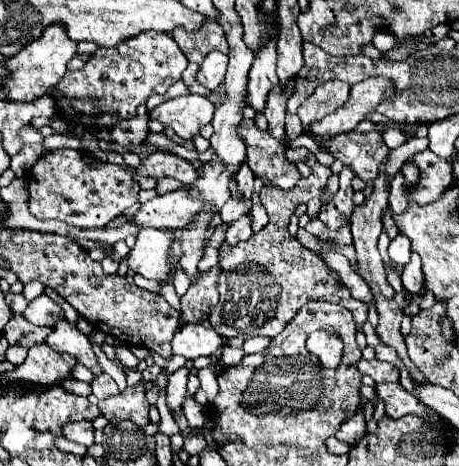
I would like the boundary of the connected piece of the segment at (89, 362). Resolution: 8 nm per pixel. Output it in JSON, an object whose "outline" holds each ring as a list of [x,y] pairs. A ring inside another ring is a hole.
{"outline":[[[63,319],[63,321],[55,323],[55,331],[47,337],[47,345],[59,353],[75,355],[79,359],[79,363],[83,363],[93,375],[103,373],[87,335],[83,335],[79,329],[75,329],[69,321]]]}

